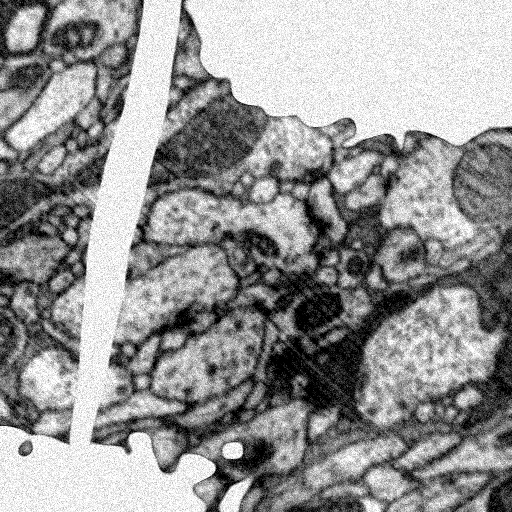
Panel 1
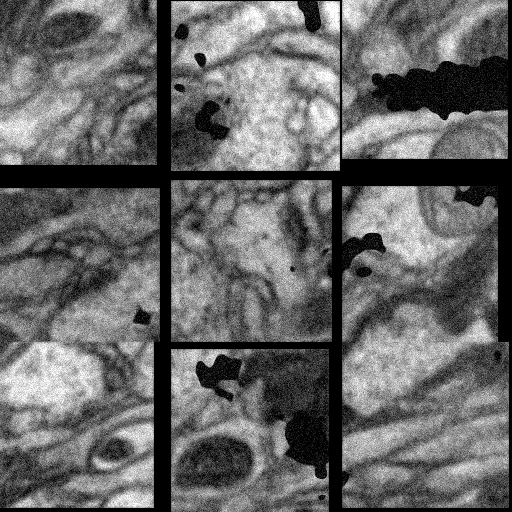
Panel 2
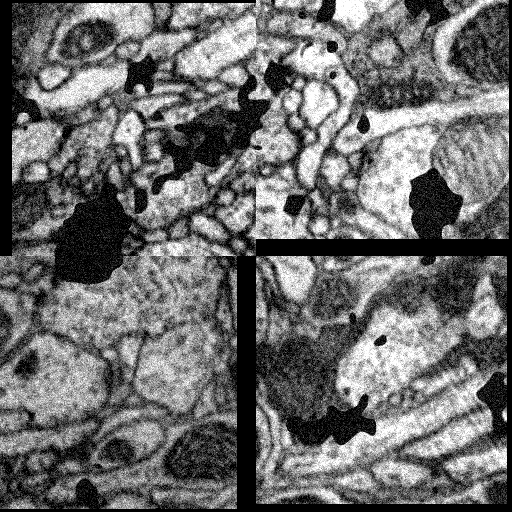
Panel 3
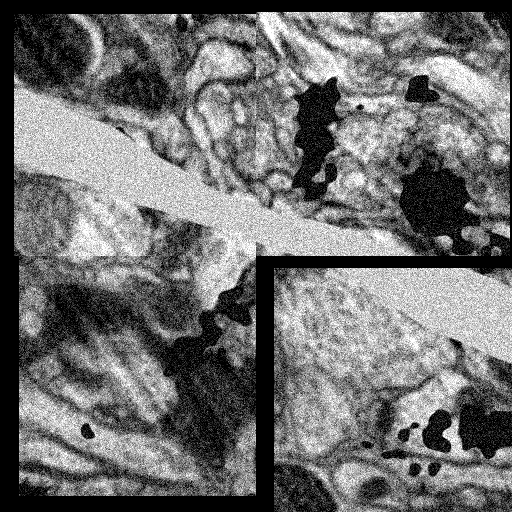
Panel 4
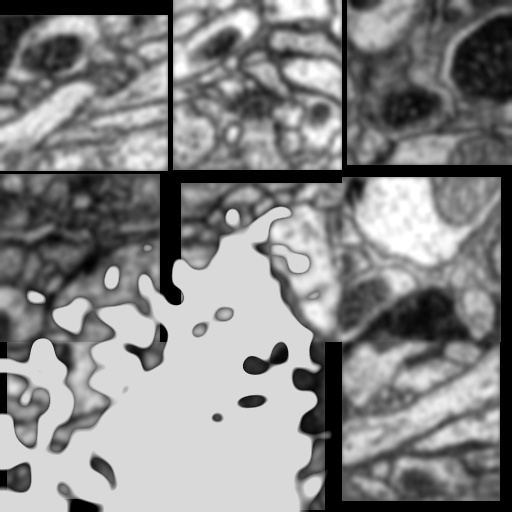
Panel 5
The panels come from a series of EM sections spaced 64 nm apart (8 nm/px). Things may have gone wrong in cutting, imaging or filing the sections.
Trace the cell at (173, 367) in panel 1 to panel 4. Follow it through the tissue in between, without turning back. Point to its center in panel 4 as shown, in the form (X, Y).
(323, 414)

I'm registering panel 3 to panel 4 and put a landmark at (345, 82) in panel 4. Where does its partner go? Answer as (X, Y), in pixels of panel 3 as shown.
(177, 77)

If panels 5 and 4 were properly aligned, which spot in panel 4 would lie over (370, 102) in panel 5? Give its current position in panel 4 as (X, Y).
(176, 85)

